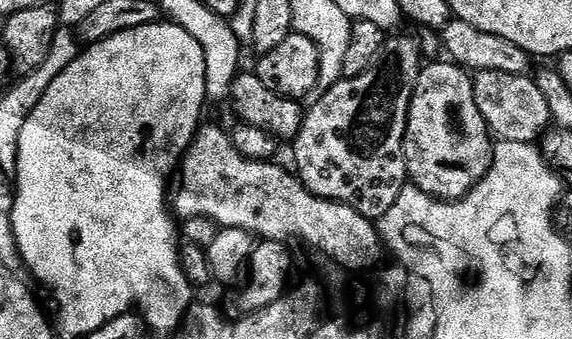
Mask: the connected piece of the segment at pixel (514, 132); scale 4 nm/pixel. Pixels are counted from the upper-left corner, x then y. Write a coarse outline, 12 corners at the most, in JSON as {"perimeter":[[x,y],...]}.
{"perimeter":[[475,73],[492,138],[530,145],[552,124],[531,75]]}

